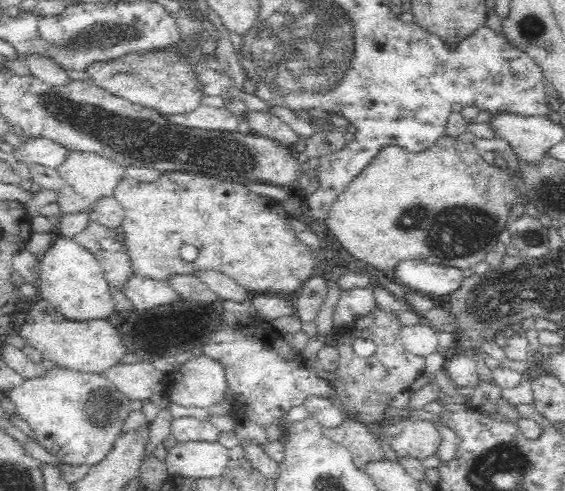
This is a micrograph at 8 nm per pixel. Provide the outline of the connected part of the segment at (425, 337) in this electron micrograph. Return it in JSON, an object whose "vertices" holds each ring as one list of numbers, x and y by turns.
{"vertices":[[430,324,403,326,401,329,401,340,410,353,425,356,430,355,430,353,436,353,440,349,438,333,439,331]]}

